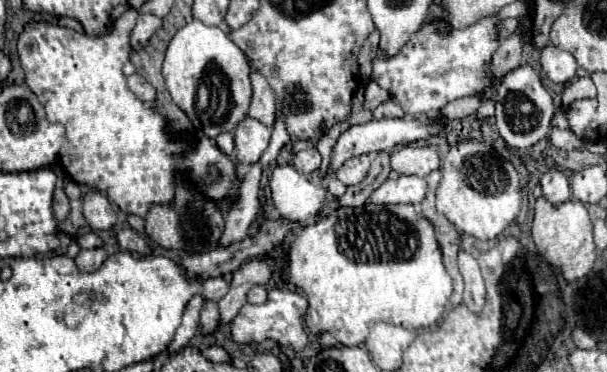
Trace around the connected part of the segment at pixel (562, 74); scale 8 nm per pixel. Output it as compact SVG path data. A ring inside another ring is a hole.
M549 44L541 52L541 68L545 70L545 74L549 76L551 82L565 84L575 76L577 62L569 52L559 50L553 44Z

